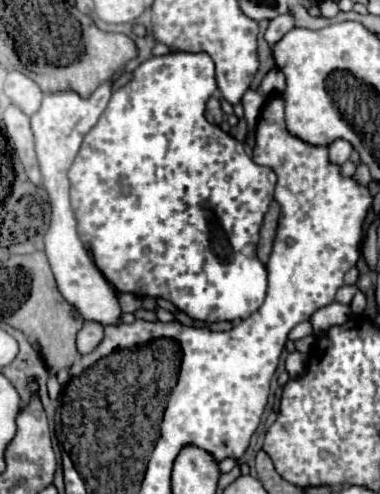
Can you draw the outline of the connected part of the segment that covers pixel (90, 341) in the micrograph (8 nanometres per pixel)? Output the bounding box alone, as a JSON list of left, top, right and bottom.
[76,323,104,355]

